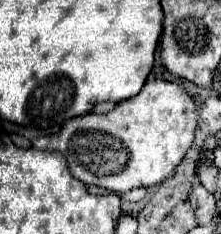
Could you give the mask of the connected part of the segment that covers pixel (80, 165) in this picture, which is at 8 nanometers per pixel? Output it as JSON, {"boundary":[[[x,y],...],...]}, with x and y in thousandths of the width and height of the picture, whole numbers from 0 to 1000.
{"boundary":[[[697,338],[670,346],[624,406],[534,440],[525,466],[507,466],[498,483],[407,483],[299,517],[281,551],[226,585],[217,637],[271,645],[308,688],[317,739],[371,782],[443,791],[516,825],[570,825],[615,799],[724,791],[733,774],[787,748],[796,714],[824,697],[842,645],[869,620],[887,509],[896,509],[887,449],[814,363]]]}

